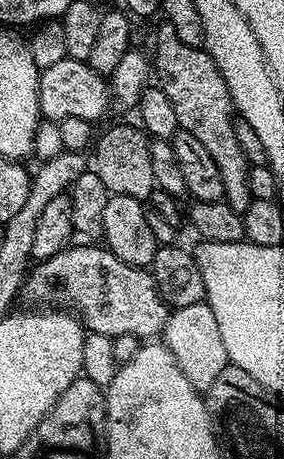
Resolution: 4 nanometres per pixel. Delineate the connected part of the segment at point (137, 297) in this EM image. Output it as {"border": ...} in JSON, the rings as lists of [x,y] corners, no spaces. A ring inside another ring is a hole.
{"border":[[[81,242],[81,245],[76,248],[76,246],[70,246],[64,248],[62,252],[59,254],[55,254],[51,258],[47,258],[46,260],[34,263],[32,265],[31,271],[26,275],[23,287],[23,300],[25,298],[26,302],[29,306],[48,306],[50,309],[57,310],[72,310],[77,319],[81,321],[82,325],[89,332],[94,332],[95,334],[107,334],[108,336],[122,336],[123,334],[131,334],[132,336],[136,336],[138,338],[157,338],[164,333],[165,323],[169,321],[169,313],[171,311],[168,304],[166,304],[165,299],[161,297],[161,292],[155,286],[155,282],[153,281],[152,271],[146,270],[144,268],[136,268],[135,266],[131,266],[127,262],[123,262],[119,258],[115,258],[115,254],[109,251],[108,248],[104,246],[98,246],[96,248],[96,243],[93,242]]]}

